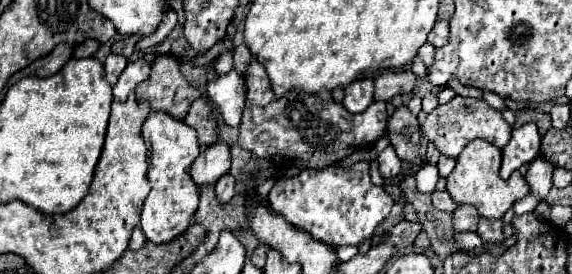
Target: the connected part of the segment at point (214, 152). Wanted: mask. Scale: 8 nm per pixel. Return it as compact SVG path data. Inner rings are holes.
M215 142L195 158L191 166L191 176L199 186L215 184L223 174L229 172L229 166L231 166L229 146L225 142Z

